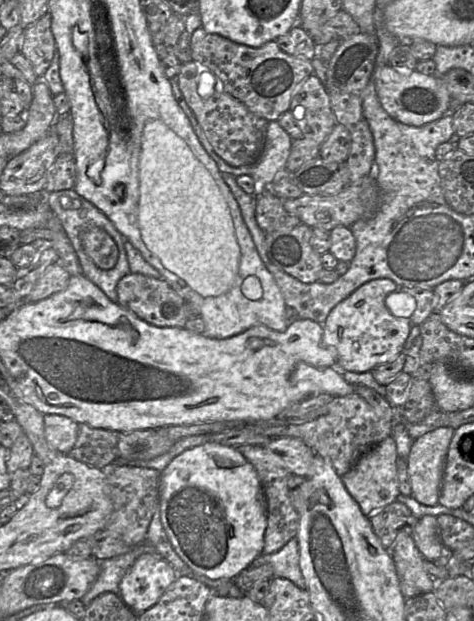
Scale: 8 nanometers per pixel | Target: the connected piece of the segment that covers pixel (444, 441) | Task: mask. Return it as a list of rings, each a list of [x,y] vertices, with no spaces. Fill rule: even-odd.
[[[439,427],[413,440],[408,455],[412,497],[434,506],[439,501],[445,461],[455,429]]]

